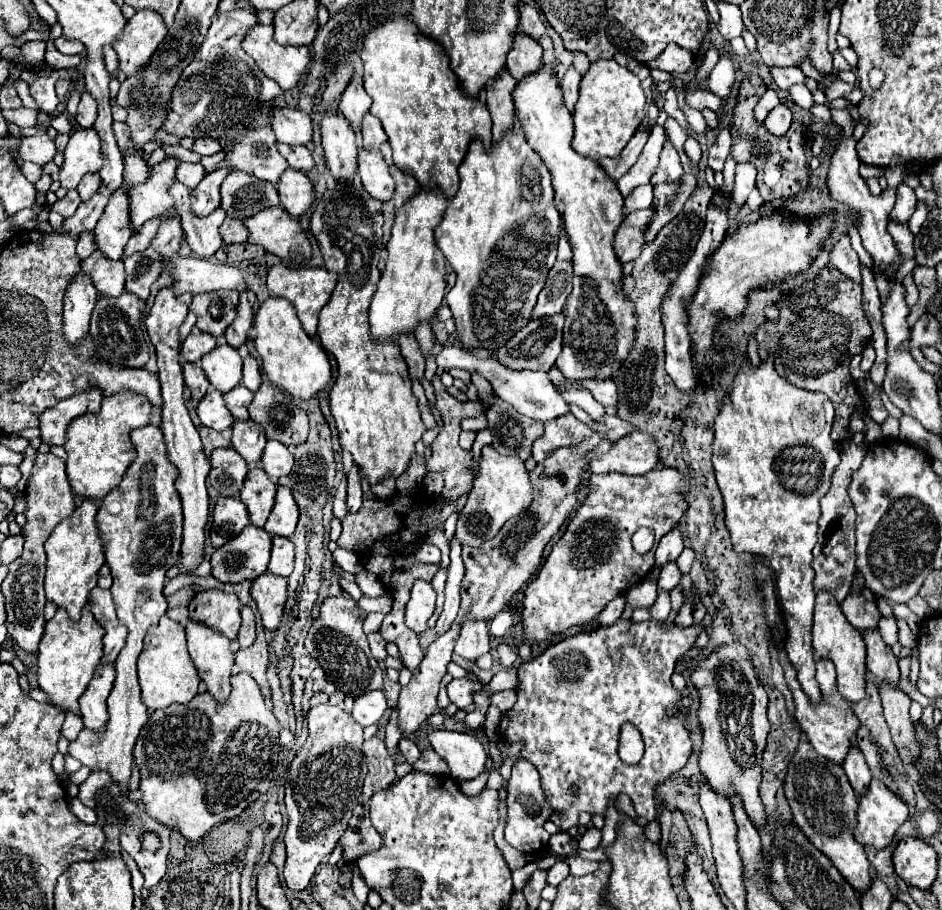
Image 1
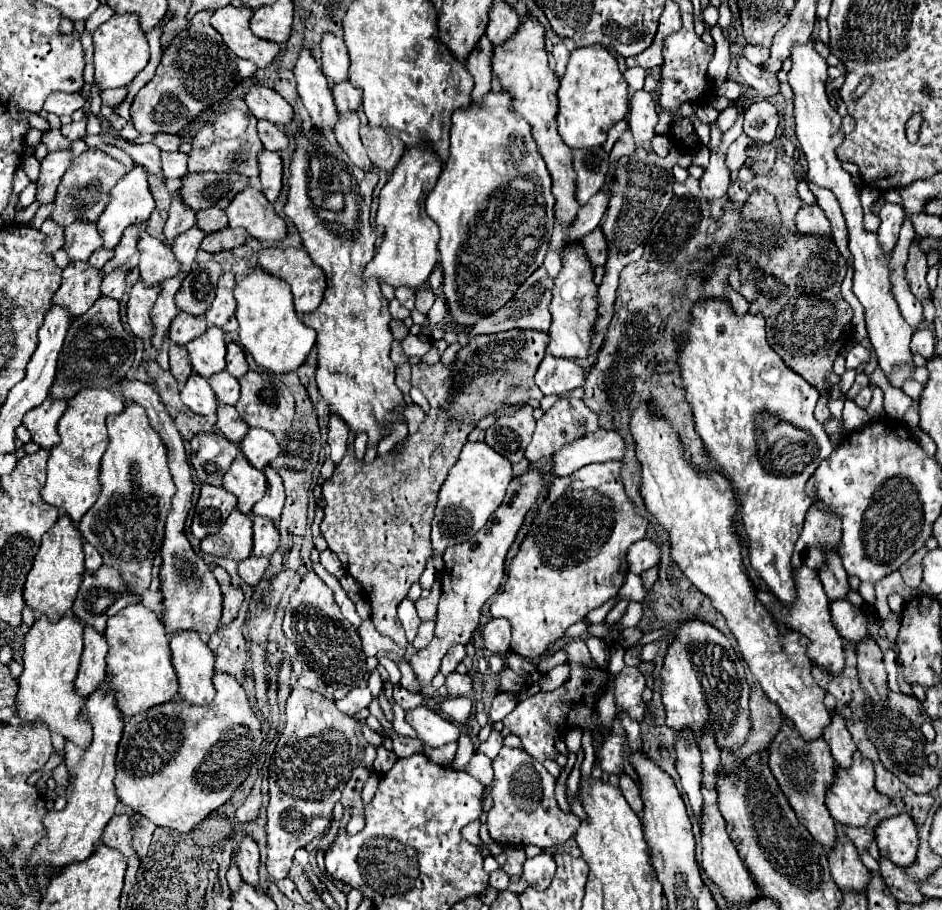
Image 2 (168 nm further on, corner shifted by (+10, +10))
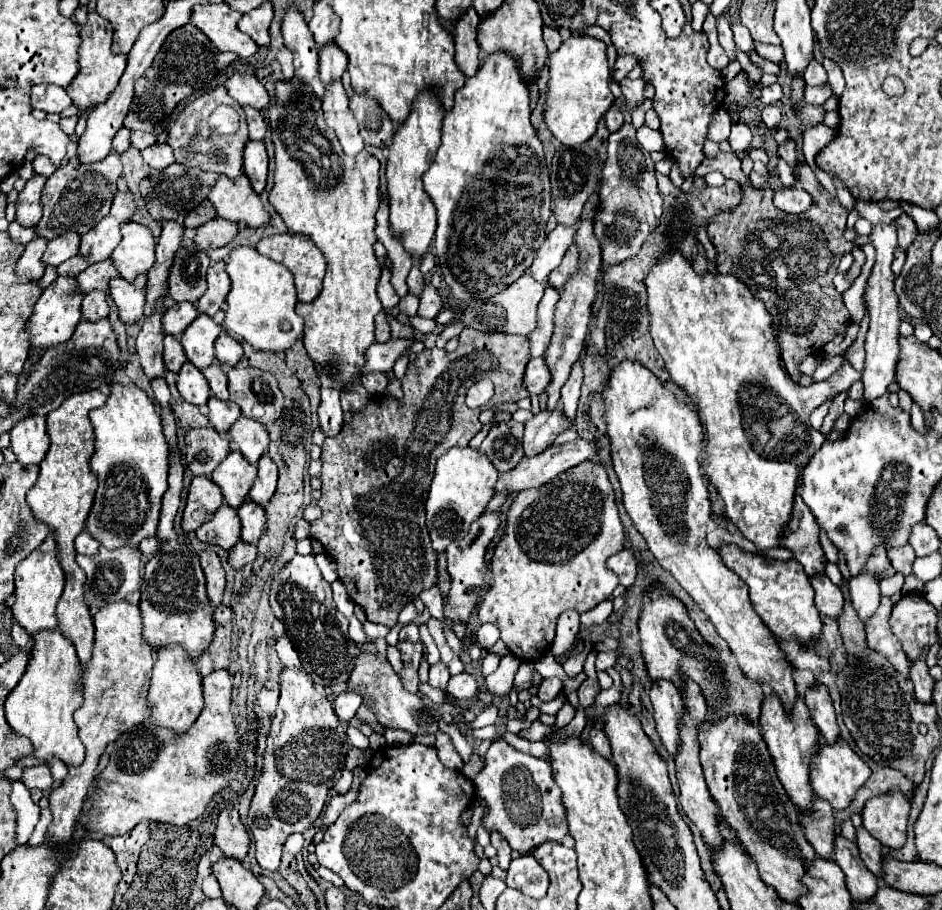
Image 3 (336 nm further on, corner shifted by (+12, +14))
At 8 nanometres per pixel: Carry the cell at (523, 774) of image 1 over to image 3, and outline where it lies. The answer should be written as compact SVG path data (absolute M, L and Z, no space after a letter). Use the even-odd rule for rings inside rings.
M494 740L486 752L484 770L474 778L474 788L476 796L488 802L484 828L490 834L498 830L498 834L502 834L508 844L522 854L530 854L542 842L558 842L568 834L562 792L558 790L546 760L524 754L504 740Z

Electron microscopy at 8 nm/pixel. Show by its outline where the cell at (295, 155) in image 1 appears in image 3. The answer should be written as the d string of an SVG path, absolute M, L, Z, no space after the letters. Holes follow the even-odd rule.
M244 108L246 118L248 118L248 130L250 130L250 140L264 140L266 136L266 122L264 122L264 112L258 112L254 108Z

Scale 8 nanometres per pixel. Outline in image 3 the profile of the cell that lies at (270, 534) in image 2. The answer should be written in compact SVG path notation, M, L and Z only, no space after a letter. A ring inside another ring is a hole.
M248 500L240 506L238 516L242 518L242 540L250 542L250 544L258 544L258 540L266 532L264 510L258 504L254 504L252 500Z

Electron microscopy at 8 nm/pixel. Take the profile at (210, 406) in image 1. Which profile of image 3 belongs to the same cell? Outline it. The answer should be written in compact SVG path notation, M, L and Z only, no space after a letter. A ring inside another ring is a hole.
M184 362L184 366L180 368L178 372L178 392L180 396L188 402L188 404L194 404L194 406L202 406L208 402L210 398L210 386L206 386L206 378L202 376L202 372L190 364L190 362Z

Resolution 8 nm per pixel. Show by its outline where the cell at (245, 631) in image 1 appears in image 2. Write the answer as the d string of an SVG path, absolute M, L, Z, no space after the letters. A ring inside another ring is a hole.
M216 566L212 570L212 574L216 576L216 580L220 584L220 590L222 590L222 598L224 598L224 602L222 602L222 620L220 622L228 624L236 616L236 612L238 612L242 600L244 600L244 594L238 586L232 586L232 580L230 580L230 576L224 568Z

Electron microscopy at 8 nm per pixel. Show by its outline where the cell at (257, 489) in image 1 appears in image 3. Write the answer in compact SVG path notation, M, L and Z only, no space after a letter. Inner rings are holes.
M238 450L230 452L212 474L212 480L222 488L224 500L234 510L238 510L242 502L246 502L254 478L258 478L258 468L246 462Z

